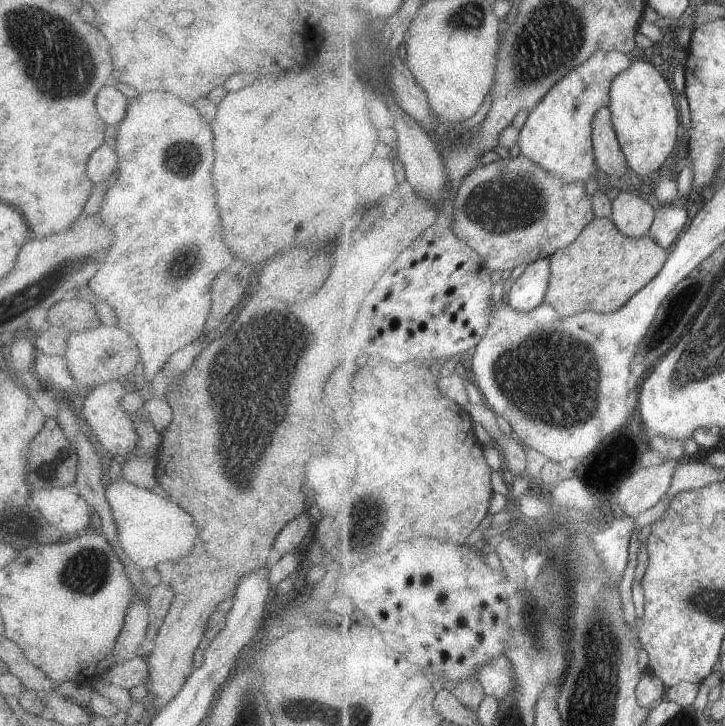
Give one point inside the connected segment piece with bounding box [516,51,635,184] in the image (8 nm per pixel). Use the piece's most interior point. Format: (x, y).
(557, 135)

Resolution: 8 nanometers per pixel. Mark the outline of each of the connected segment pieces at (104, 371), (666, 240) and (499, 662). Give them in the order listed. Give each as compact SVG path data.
M97 324L93 328L83 328L77 332L71 332L67 340L67 348L63 358L67 362L67 370L77 380L80 389L88 390L93 384L101 382L122 380L128 373L134 373L134 367L138 358L136 346L125 334L115 326Z
M675 199L674 202L657 208L655 221L649 234L661 247L673 248L673 244L685 230L687 222L689 222L689 216L687 216L685 203Z
M497 656L491 664L483 666L477 676L480 676L479 680L485 693L497 699L498 702L507 698L517 688L515 670L509 664L509 660L503 656Z

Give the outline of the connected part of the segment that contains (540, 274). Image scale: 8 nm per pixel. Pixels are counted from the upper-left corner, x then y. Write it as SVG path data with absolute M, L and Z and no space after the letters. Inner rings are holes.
M549 257L529 265L514 282L508 294L510 306L521 312L532 312L542 306L545 294L549 290L549 278L551 278Z

